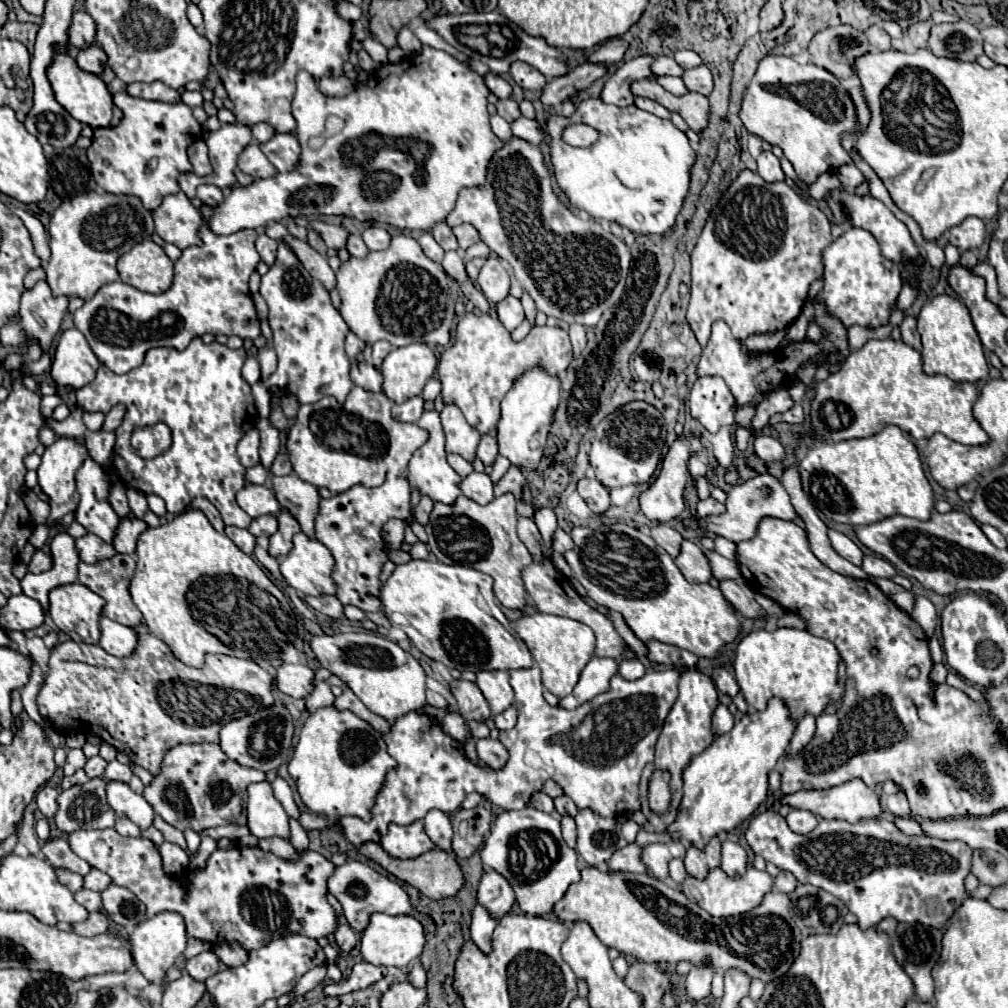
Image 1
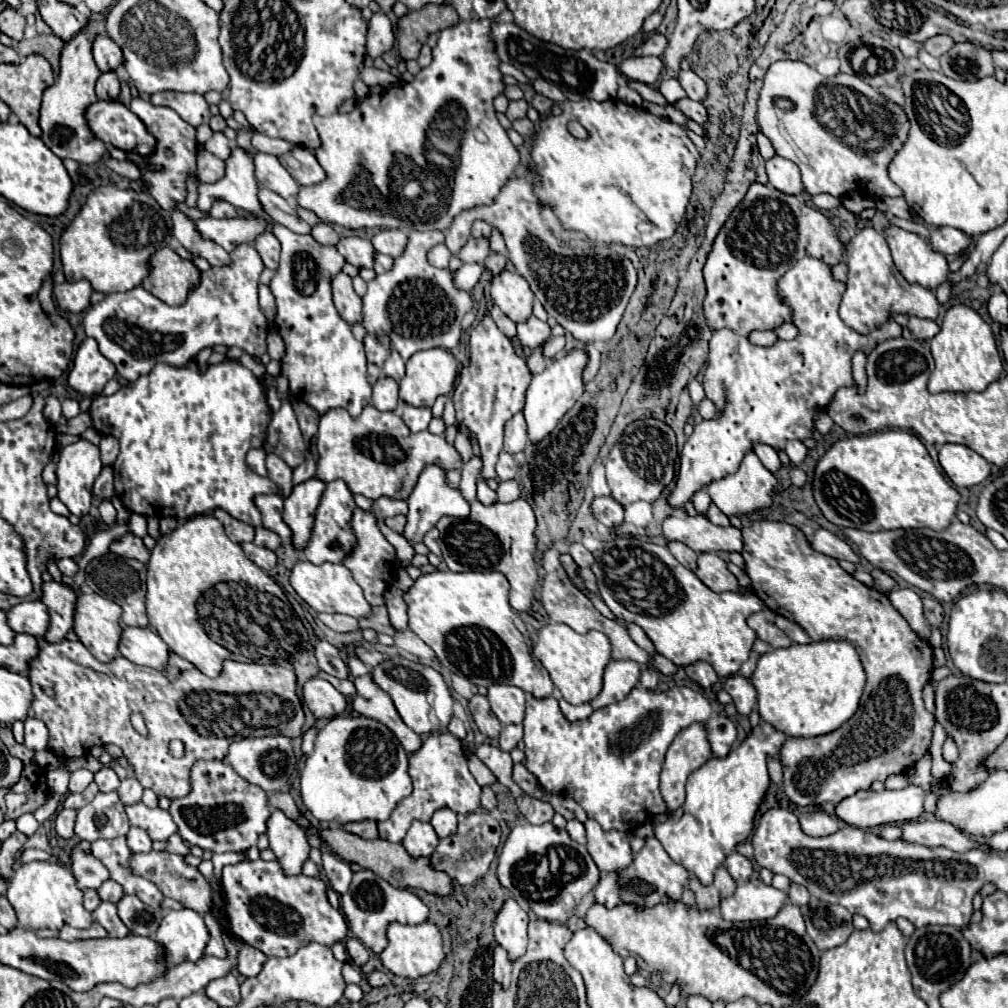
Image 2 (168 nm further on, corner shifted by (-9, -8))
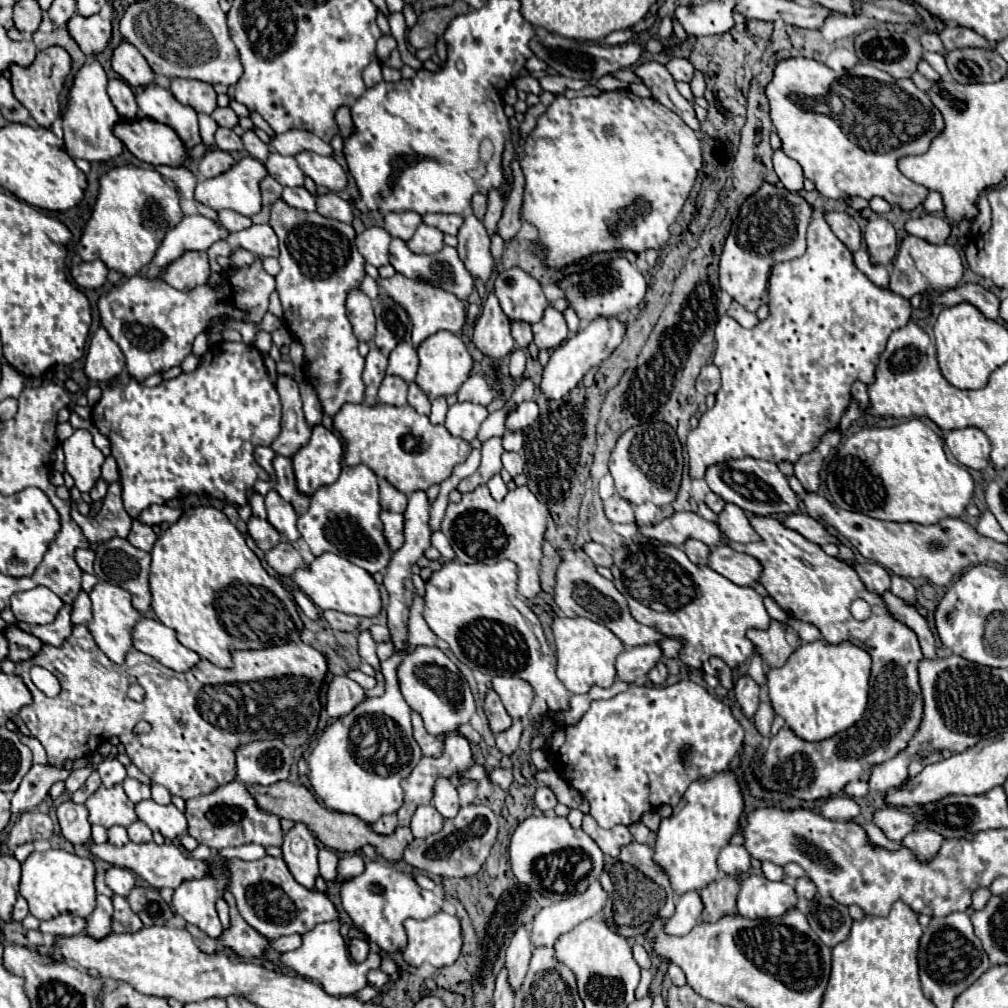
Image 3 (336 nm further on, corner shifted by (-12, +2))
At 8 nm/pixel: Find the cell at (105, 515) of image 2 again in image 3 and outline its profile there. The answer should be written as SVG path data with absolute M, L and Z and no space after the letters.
M112 482L108 486L108 494L104 498L102 510L94 518L82 518L80 512L72 506L72 518L82 526L82 532L90 544L106 542L114 536L126 538L132 526L132 518L126 514L122 506L122 486L120 482Z

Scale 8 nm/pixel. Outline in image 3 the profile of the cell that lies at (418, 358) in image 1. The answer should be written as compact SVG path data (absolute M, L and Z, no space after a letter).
M446 330L426 338L426 342L418 346L418 356L420 356L420 368L416 374L416 384L426 392L430 400L434 400L436 396L456 394L458 388L464 384L464 380L470 376L470 370L474 366L474 360L466 344L456 334L446 332Z

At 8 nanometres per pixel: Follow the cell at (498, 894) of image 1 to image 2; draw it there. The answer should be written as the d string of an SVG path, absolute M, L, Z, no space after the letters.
M507 898L495 918L495 940L509 952L509 960L523 956L527 948L527 912Z

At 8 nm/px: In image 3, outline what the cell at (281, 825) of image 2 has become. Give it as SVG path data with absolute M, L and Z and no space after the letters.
M296 824L290 832L284 836L282 844L284 862L292 876L308 890L314 890L314 882L318 878L318 848L314 834L304 826Z

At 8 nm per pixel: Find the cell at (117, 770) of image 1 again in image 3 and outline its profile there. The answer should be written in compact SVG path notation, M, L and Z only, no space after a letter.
M126 778L126 780L122 782L122 786L124 786L128 798L130 798L134 804L138 804L138 802L150 798L150 788L144 786L142 782L138 782L136 778Z

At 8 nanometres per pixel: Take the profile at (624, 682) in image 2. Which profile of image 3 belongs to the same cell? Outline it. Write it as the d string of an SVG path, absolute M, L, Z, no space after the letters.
M646 644L624 650L616 660L618 680L638 682L660 662L660 658L662 658L662 648L658 644Z

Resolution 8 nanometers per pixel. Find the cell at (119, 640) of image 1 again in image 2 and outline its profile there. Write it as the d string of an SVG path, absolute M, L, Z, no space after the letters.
M125 626L119 640L119 654L139 666L165 668L169 648L151 628Z

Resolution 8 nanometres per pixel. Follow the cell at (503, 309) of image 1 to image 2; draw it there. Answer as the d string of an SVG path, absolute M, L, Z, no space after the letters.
M535 316L527 318L525 322L519 322L517 324L517 340L523 344L523 346L529 346L529 348L535 348L537 344L541 344L545 338L551 336L551 328L547 322L541 322L537 320Z

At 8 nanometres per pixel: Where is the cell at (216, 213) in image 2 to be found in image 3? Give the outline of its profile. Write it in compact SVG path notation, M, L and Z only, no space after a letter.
M220 210L218 212L220 216L220 224L228 230L228 232L240 232L240 230L246 230L252 226L250 218L238 214L238 212L232 212L232 210Z

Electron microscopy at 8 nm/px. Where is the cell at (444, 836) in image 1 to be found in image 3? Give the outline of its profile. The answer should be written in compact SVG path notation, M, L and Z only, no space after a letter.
M438 778L438 782L434 784L432 806L434 806L444 818L454 818L454 814L458 814L458 810L460 810L458 790L450 784L448 778Z

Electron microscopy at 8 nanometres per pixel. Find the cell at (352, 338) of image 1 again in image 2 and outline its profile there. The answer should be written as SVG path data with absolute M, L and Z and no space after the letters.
M365 336L363 340L365 344L365 354L367 354L367 362L383 366L383 360L389 356L389 340L387 336Z

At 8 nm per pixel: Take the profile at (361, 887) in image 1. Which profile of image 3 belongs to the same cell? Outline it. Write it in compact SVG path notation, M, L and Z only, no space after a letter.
M374 860L366 864L366 870L360 876L350 878L342 884L342 906L352 918L352 922L364 928L368 940L378 944L382 950L394 954L394 952L402 952L406 946L404 920L430 918L432 914L442 910L444 900L432 890L420 888L414 876L396 870L390 862Z

